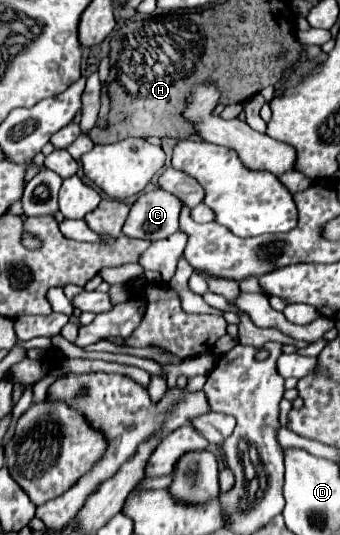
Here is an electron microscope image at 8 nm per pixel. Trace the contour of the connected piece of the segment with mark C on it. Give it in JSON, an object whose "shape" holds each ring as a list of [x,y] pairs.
{"shape":[[[161,188],[145,192],[133,202],[123,226],[123,234],[151,242],[167,238],[179,230],[181,208],[181,200]]]}

